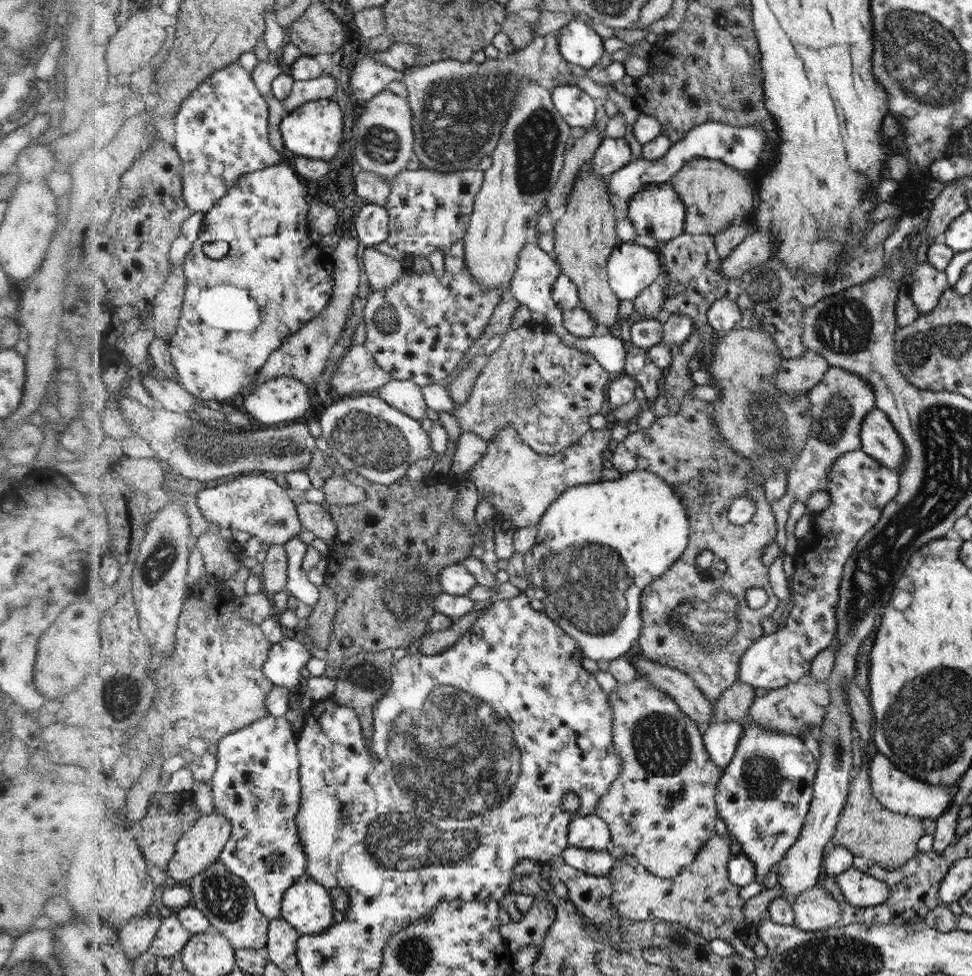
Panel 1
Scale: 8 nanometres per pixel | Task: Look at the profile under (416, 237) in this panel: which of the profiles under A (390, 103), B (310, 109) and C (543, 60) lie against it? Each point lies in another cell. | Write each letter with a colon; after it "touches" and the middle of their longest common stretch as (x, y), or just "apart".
A: touches (396, 174)
B: apart
C: touches (447, 171)

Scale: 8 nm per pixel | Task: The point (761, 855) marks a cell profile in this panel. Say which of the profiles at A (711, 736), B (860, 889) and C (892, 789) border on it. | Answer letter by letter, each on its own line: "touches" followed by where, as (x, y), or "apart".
A: touches (736, 745)
B: apart
C: apart

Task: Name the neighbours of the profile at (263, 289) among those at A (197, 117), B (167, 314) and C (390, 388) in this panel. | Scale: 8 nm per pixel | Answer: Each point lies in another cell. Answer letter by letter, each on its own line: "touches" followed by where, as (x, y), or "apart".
A: touches (239, 181)
B: touches (183, 304)
C: apart

